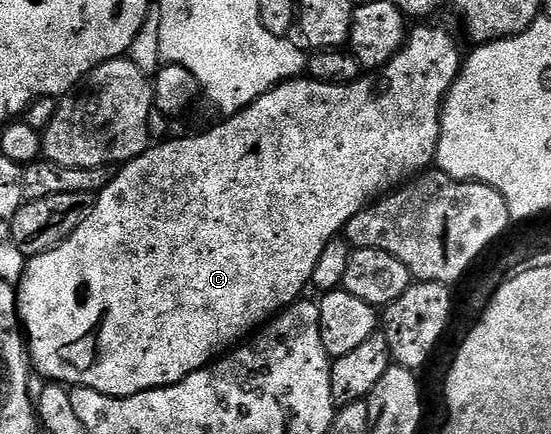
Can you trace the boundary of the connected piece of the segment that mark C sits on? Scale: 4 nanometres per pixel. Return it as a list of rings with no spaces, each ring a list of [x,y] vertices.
[[[435,23],[416,24],[419,26],[417,26],[416,29],[414,26],[414,28],[410,30],[408,39],[405,44],[403,44],[399,54],[397,54],[389,64],[382,65],[381,68],[360,76],[359,80],[354,81],[353,83],[349,83],[348,85],[326,85],[320,81],[312,81],[310,79],[285,81],[281,85],[276,85],[274,89],[270,89],[265,95],[258,97],[252,105],[247,105],[239,113],[235,113],[231,117],[220,120],[220,125],[215,125],[212,129],[207,129],[204,133],[197,134],[196,137],[173,138],[174,136],[172,136],[162,143],[152,144],[151,147],[155,150],[155,153],[152,153],[150,148],[147,148],[140,156],[143,161],[140,161],[138,157],[135,157],[133,160],[126,162],[126,164],[116,172],[115,178],[113,178],[94,198],[91,212],[88,213],[87,218],[79,224],[77,231],[73,231],[73,235],[69,235],[69,239],[65,239],[61,242],[56,249],[50,249],[41,255],[30,258],[25,267],[25,271],[23,272],[23,279],[18,282],[17,300],[19,303],[19,320],[23,326],[23,332],[29,350],[29,360],[33,366],[34,372],[38,374],[38,376],[40,373],[41,376],[47,377],[43,379],[46,379],[51,383],[62,383],[68,387],[82,387],[83,389],[101,391],[110,397],[132,397],[133,395],[144,393],[150,389],[164,389],[173,383],[181,383],[181,379],[193,375],[199,369],[207,368],[207,366],[220,355],[226,354],[232,347],[238,346],[244,338],[254,334],[260,326],[270,322],[272,318],[282,313],[288,305],[294,305],[296,301],[300,300],[300,298],[304,296],[303,288],[308,288],[308,286],[311,285],[313,267],[317,267],[317,259],[321,259],[321,251],[325,251],[325,247],[328,243],[335,237],[340,236],[340,234],[346,230],[349,219],[353,219],[353,215],[357,215],[361,210],[366,209],[369,203],[400,188],[404,183],[424,172],[424,170],[434,162],[437,143],[439,142],[439,116],[443,113],[443,101],[447,97],[447,92],[451,90],[453,82],[459,78],[461,53],[459,57],[459,45],[455,42],[455,37],[449,30],[442,29],[439,25],[431,24]]]

